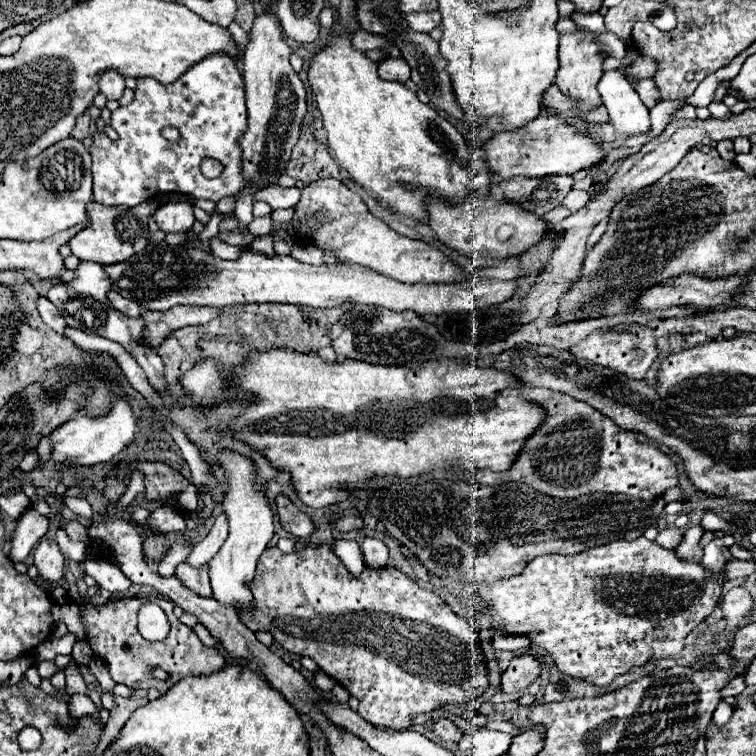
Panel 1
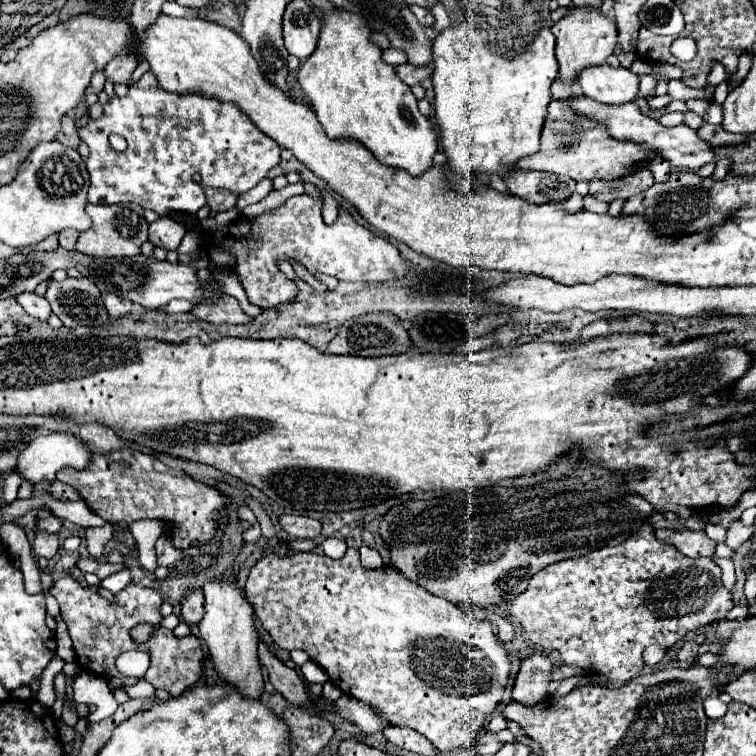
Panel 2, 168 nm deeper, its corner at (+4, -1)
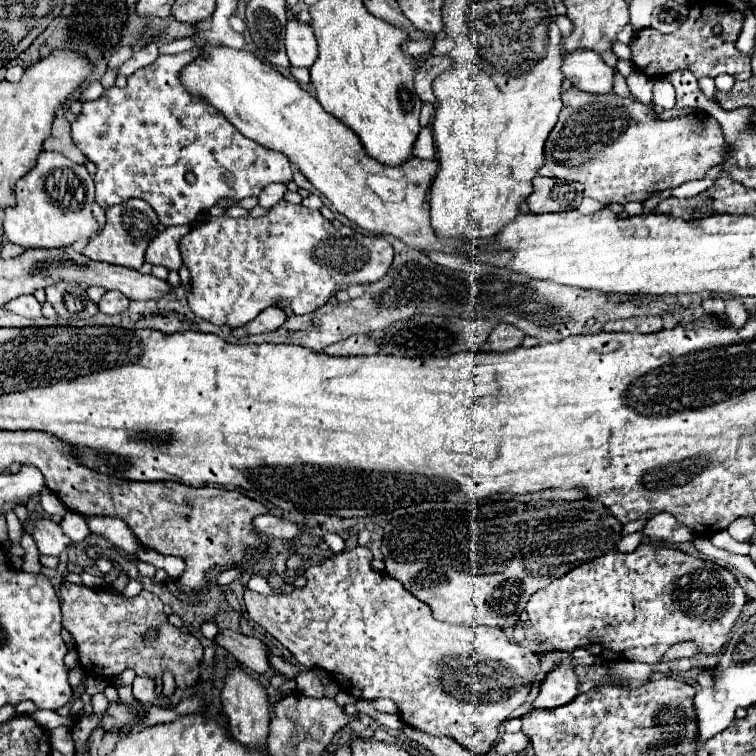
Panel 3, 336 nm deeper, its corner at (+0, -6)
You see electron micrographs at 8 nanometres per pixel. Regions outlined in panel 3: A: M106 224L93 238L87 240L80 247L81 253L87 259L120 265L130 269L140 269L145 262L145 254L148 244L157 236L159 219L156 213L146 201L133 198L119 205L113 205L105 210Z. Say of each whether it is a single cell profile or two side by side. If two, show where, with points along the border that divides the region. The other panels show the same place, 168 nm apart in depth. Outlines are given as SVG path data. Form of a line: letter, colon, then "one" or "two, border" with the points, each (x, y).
A: one

